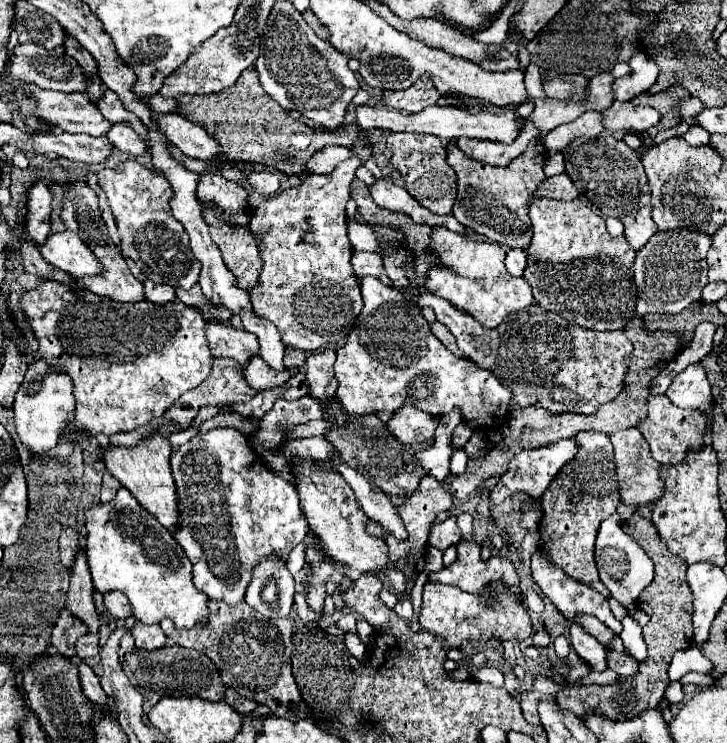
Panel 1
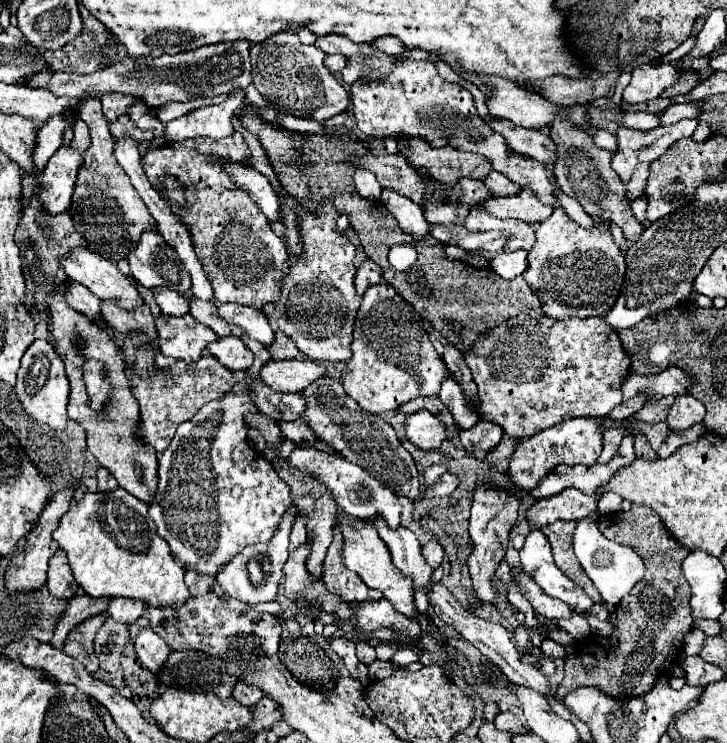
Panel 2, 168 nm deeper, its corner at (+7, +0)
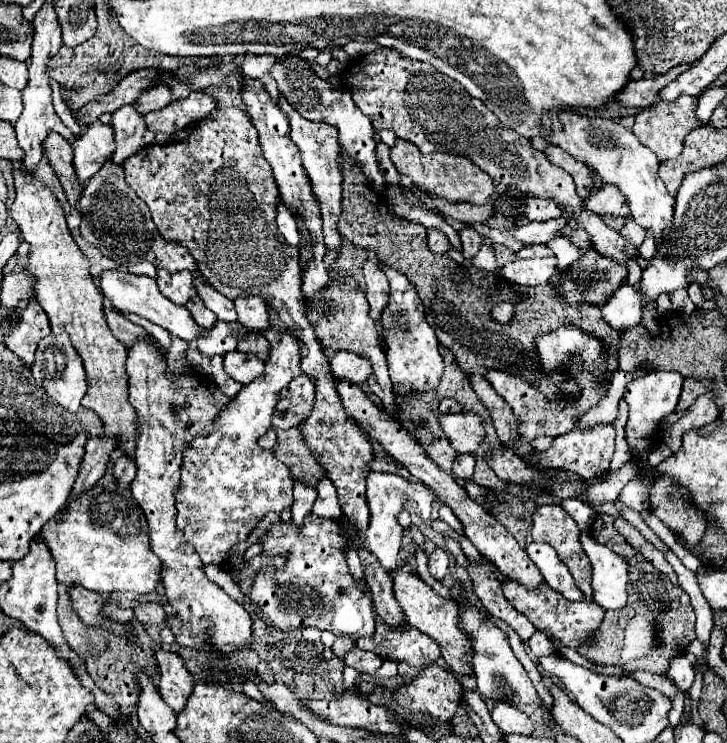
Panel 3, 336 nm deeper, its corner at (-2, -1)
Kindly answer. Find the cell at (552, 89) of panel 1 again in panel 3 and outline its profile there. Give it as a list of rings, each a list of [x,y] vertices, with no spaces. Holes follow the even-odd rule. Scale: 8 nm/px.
[[[690,65],[686,67],[672,67],[666,75],[658,75],[658,77],[650,77],[650,79],[640,79],[640,81],[630,81],[626,87],[622,87],[622,91],[618,91],[614,95],[614,101],[624,105],[624,107],[650,107],[658,101],[658,93],[666,83],[674,81],[682,71],[686,71]]]

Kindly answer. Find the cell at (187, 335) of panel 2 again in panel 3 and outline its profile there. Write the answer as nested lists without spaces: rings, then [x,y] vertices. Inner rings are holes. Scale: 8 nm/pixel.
[[[216,321],[214,327],[204,329],[206,335],[198,335],[196,347],[202,355],[212,357],[212,355],[224,355],[226,351],[236,349],[236,337],[232,335],[232,325]]]

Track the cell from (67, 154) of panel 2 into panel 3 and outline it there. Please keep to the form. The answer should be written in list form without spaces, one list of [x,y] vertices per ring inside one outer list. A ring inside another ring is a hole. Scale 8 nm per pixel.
[[[94,121],[72,143],[74,169],[78,183],[86,183],[114,153],[114,131],[110,125]]]

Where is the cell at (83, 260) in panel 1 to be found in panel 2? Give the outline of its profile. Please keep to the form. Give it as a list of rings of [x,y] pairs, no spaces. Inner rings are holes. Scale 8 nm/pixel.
[[[77,248],[77,250],[71,250],[69,256],[61,258],[61,266],[65,270],[65,274],[73,280],[73,282],[79,282],[83,286],[87,286],[97,298],[101,300],[113,300],[119,308],[123,310],[135,310],[139,306],[145,304],[145,300],[141,298],[137,286],[135,286],[135,280],[131,276],[125,276],[119,272],[117,264],[115,262],[109,262],[105,258],[101,258],[99,254],[93,254],[89,248]]]

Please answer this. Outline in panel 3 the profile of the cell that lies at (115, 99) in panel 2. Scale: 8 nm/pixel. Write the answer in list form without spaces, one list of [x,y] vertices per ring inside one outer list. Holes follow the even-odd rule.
[[[158,85],[158,87],[152,87],[150,91],[144,91],[134,103],[138,103],[138,111],[142,111],[142,115],[144,115],[144,113],[158,111],[158,109],[166,107],[170,101],[172,101],[172,97],[168,93],[168,87]]]

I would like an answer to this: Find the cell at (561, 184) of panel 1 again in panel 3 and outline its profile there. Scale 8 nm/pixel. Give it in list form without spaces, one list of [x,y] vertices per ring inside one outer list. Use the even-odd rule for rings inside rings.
[[[428,195],[428,197],[440,213],[450,215],[462,223],[486,223],[486,221],[494,219],[494,207],[490,207],[490,203],[486,203],[486,205],[446,203],[446,199],[434,199],[434,195]]]

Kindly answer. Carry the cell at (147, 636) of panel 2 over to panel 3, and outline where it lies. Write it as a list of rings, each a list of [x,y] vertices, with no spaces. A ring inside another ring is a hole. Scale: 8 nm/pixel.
[[[160,649],[156,651],[156,661],[160,669],[160,683],[158,683],[160,695],[176,713],[180,713],[182,707],[186,705],[186,699],[192,693],[194,677],[184,667],[184,659],[178,653]]]

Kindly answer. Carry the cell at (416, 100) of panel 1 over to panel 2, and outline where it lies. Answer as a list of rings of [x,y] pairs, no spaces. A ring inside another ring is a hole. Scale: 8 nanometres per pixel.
[[[405,58],[385,78],[357,80],[351,84],[351,100],[357,126],[363,134],[377,138],[399,134],[417,136],[427,140],[431,148],[453,146],[455,150],[481,154],[491,162],[493,170],[505,174],[521,188],[531,190],[539,202],[559,208],[555,194],[555,174],[533,158],[509,154],[507,140],[477,114],[471,92],[459,84],[443,80],[431,62]]]

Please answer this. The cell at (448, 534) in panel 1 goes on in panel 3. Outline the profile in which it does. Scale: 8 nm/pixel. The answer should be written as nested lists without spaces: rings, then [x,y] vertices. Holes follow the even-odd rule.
[[[434,549],[428,557],[428,569],[434,575],[434,579],[442,581],[442,577],[448,573],[450,567],[450,555],[446,549]]]

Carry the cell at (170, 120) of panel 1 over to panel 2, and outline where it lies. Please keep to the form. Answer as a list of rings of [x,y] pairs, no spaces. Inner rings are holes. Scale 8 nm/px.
[[[225,162],[225,170],[233,176],[233,182],[245,190],[253,202],[261,208],[261,212],[267,216],[269,222],[279,220],[279,202],[277,202],[277,192],[273,192],[269,180],[261,176],[255,168],[251,166],[233,166],[231,162]]]

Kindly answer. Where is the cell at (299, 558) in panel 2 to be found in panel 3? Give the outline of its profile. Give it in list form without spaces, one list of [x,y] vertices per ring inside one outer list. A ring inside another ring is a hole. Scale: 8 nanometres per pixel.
[[[308,515],[304,527],[288,523],[274,523],[262,539],[264,553],[270,555],[270,543],[280,543],[276,553],[286,555],[288,561],[282,569],[268,569],[254,581],[250,601],[256,605],[256,613],[268,625],[280,631],[292,631],[296,627],[318,627],[320,631],[332,631],[334,635],[348,635],[352,639],[374,635],[372,601],[358,587],[346,559],[342,555],[344,537],[338,521]]]

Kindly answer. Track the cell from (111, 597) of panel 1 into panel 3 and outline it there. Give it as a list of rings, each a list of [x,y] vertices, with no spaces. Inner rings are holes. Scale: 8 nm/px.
[[[140,603],[134,607],[134,617],[144,625],[160,625],[166,617],[160,603]]]

